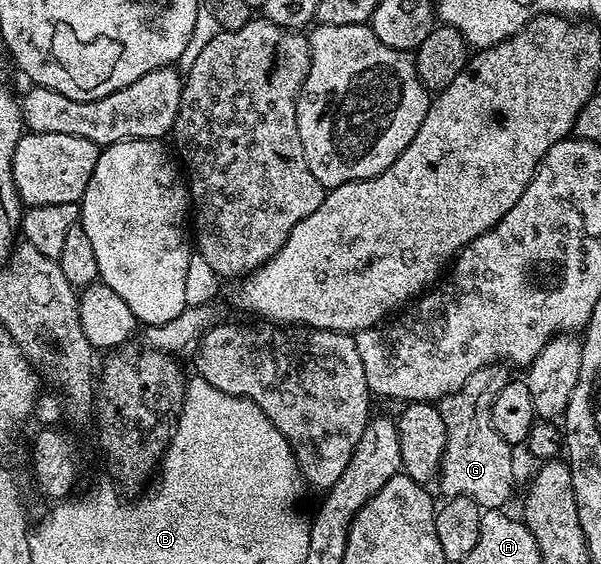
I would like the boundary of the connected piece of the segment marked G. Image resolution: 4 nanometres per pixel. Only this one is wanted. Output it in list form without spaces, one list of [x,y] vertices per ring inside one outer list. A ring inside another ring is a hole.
[[[503,365],[477,369],[477,373],[473,373],[473,377],[469,377],[469,381],[465,381],[465,385],[461,385],[461,389],[457,389],[453,397],[442,400],[439,412],[445,421],[447,440],[443,460],[439,466],[437,484],[439,483],[439,491],[443,497],[469,497],[480,509],[502,508],[503,502],[510,497],[511,485],[515,481],[515,463],[511,460],[513,447],[512,444],[505,442],[501,433],[497,433],[497,429],[493,429],[493,401],[497,401],[497,393],[505,389],[509,378],[507,371],[508,368]]]

